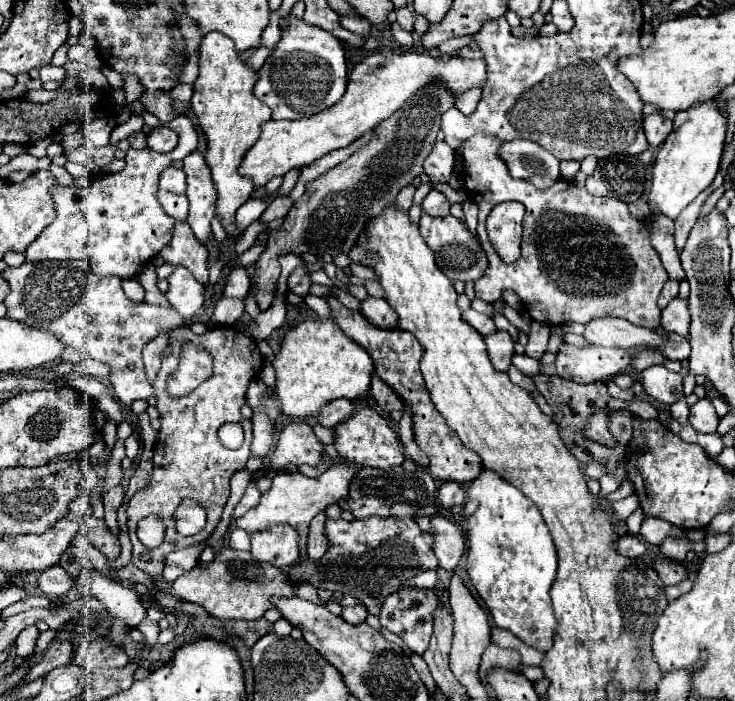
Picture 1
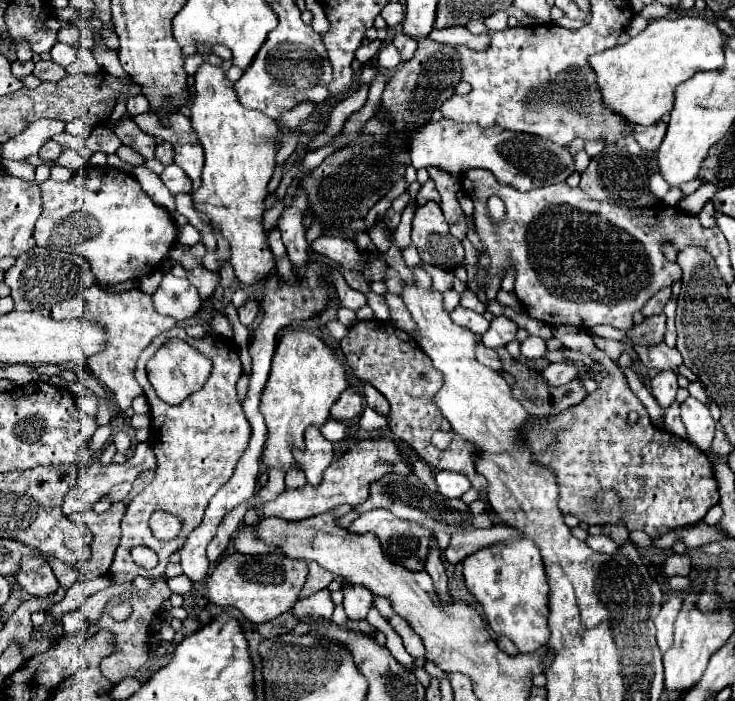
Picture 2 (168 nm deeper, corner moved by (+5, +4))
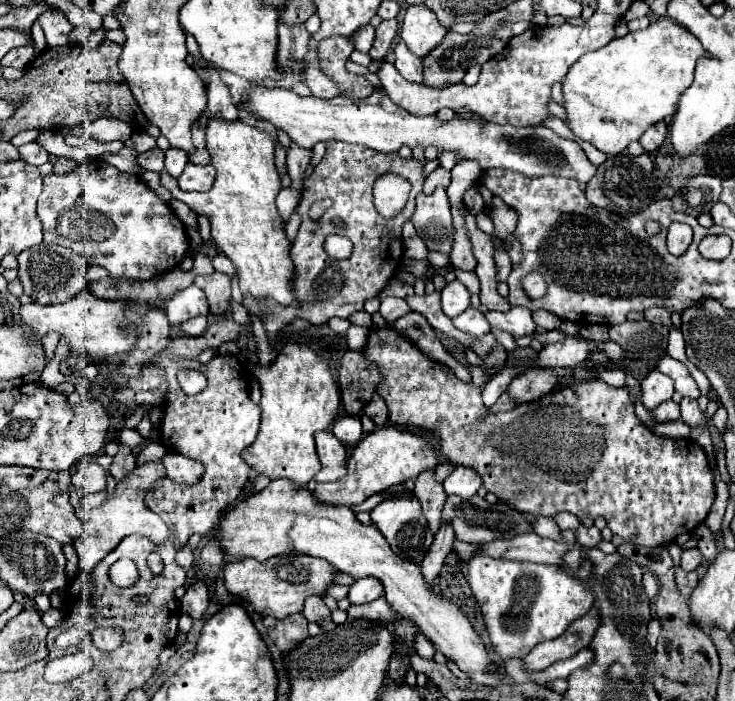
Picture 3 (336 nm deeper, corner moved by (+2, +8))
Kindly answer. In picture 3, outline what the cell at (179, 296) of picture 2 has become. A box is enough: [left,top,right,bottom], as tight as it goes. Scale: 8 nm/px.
[165,286,209,326]

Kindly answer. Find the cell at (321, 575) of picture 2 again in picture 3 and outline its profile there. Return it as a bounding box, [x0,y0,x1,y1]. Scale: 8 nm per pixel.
[303,598,335,632]

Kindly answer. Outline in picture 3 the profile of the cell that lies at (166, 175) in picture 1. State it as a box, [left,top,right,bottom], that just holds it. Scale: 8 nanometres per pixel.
[177,164,215,192]

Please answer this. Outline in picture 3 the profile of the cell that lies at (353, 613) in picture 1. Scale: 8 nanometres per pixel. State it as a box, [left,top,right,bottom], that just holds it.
[349,578,383,604]

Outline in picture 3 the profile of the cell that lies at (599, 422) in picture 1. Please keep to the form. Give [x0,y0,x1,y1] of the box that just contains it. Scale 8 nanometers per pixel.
[363,328,715,546]

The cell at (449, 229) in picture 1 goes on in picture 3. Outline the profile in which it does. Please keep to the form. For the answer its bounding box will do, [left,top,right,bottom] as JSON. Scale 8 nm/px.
[413,188,453,254]

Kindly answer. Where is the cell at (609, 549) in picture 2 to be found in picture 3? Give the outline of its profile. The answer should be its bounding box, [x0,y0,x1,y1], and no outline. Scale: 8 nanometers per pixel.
[575,524,601,548]

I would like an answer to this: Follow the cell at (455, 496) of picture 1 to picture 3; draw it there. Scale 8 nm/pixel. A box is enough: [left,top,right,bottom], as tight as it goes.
[443,466,481,498]

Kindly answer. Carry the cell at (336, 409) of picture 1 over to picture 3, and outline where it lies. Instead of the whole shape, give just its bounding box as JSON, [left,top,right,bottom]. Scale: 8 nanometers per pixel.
[339,352,383,416]

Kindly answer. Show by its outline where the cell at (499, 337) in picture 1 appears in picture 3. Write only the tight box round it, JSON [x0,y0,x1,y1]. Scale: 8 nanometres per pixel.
[487,308,535,338]

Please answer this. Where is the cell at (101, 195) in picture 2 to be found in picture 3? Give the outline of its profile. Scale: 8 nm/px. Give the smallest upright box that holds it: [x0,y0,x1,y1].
[37,160,189,280]

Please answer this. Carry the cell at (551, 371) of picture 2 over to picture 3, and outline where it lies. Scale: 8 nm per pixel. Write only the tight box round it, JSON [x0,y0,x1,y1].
[507,370,559,404]

